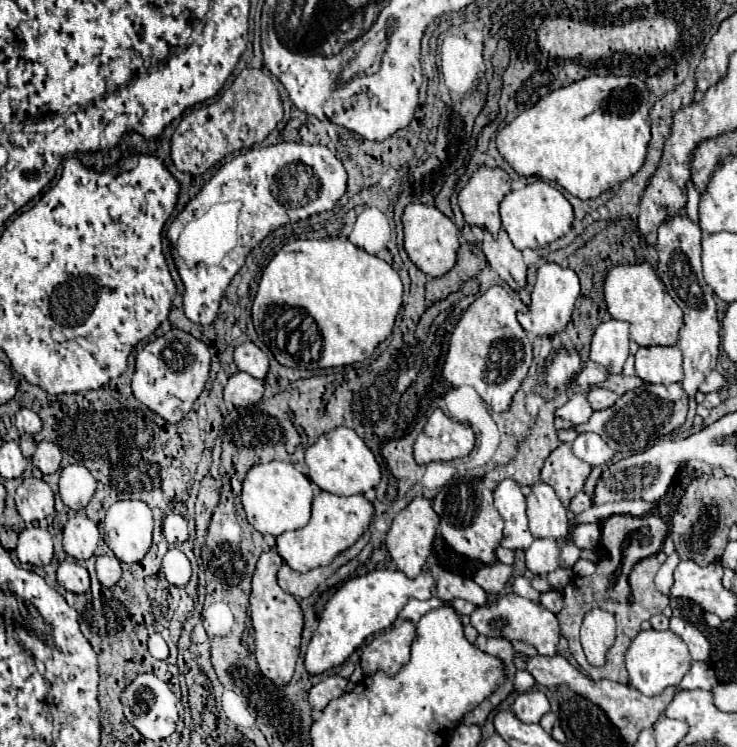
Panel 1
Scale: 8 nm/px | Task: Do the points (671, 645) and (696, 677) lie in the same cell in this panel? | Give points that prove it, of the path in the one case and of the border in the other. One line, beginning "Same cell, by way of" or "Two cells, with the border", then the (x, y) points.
Two cells, with the border (677, 686), (680, 684), (680, 681), (682, 681), (682, 679), (684, 678), (684, 675), (686, 675), (686, 673), (690, 671), (693, 662)

